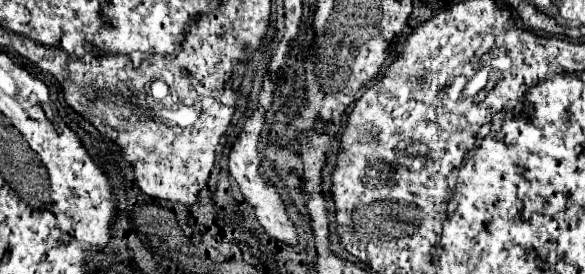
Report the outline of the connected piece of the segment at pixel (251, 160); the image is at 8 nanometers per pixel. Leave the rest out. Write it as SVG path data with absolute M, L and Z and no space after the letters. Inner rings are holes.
M269 78L266 79L260 93L260 100L258 100L258 108L246 120L246 124L244 124L244 128L242 128L236 144L230 150L230 174L238 182L238 188L240 188L240 194L244 196L244 200L254 208L256 220L262 224L262 228L272 238L276 238L276 240L280 240L284 244L292 244L294 246L298 242L298 228L290 220L288 210L286 210L286 202L278 194L278 188L272 184L270 178L266 178L260 172L260 168L262 168L262 156L260 156L260 142L258 142L258 138L260 138L264 122L266 122L266 112L272 108L272 102L274 102L275 98L274 90L274 83Z

